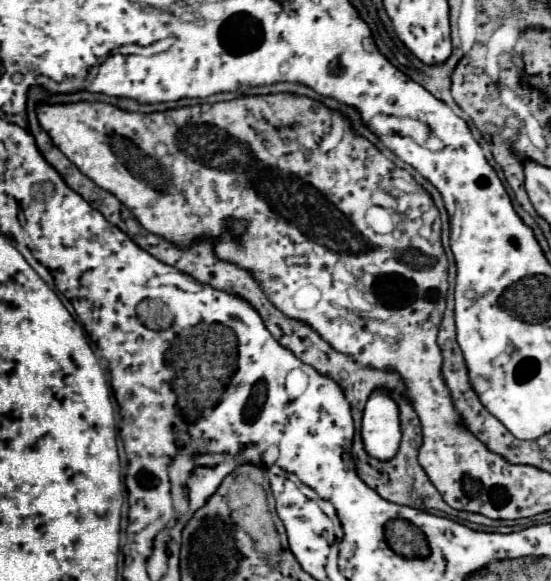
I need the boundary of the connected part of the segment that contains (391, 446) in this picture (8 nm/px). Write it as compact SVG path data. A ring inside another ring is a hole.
M384 390L370 394L364 418L362 418L362 440L370 456L378 460L390 460L400 444L400 408Z

